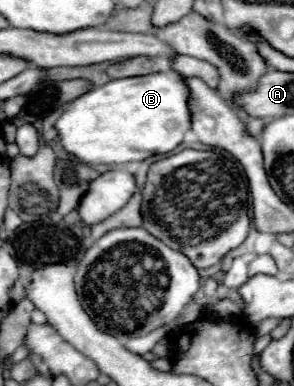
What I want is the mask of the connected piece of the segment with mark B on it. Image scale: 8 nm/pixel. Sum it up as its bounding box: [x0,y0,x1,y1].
[55,71,191,165]

